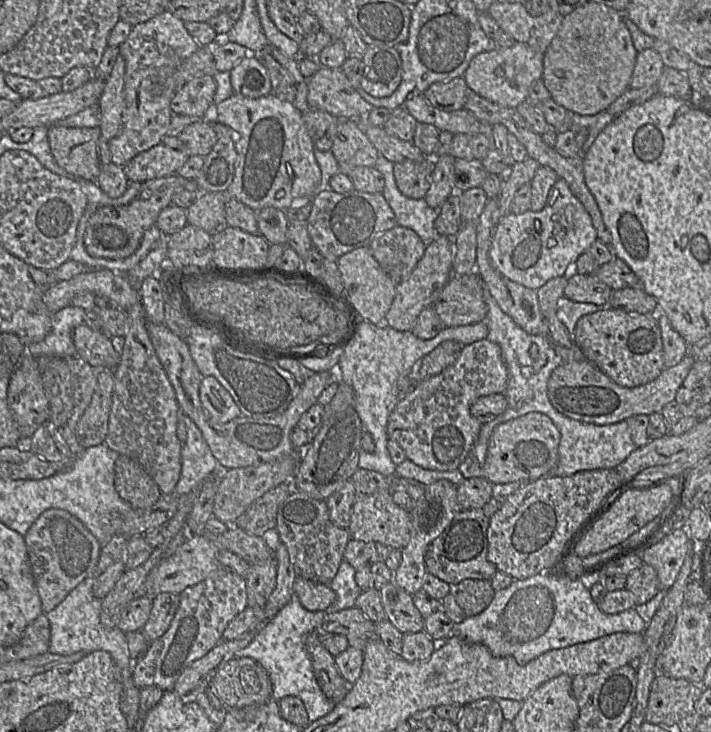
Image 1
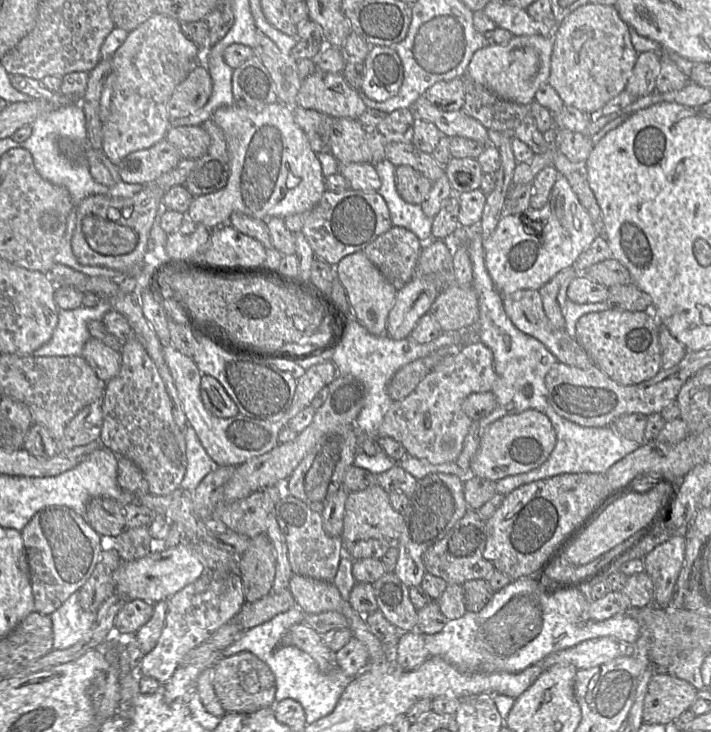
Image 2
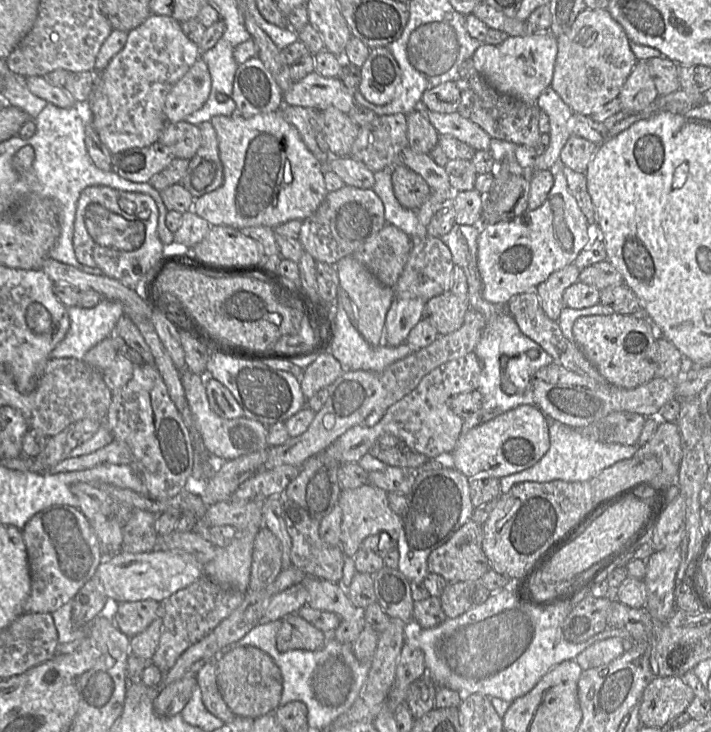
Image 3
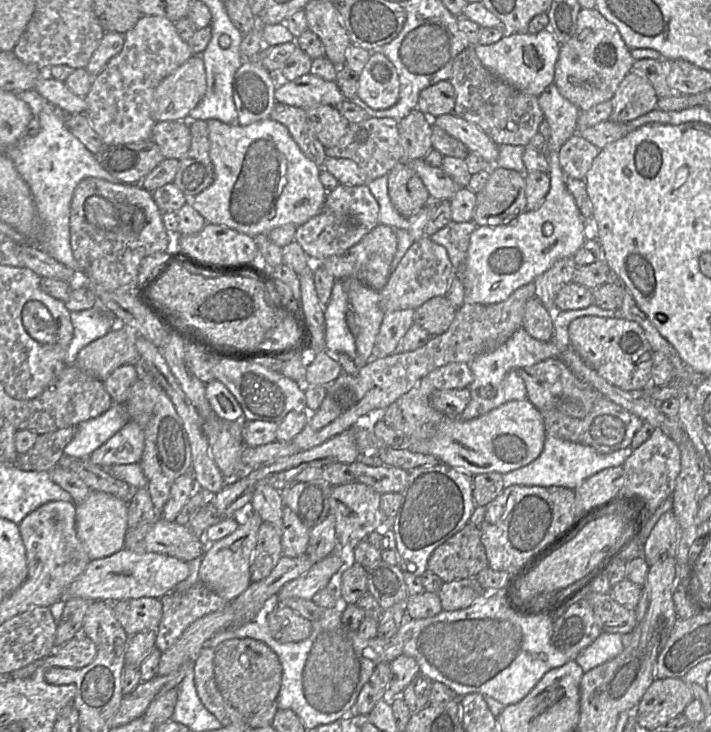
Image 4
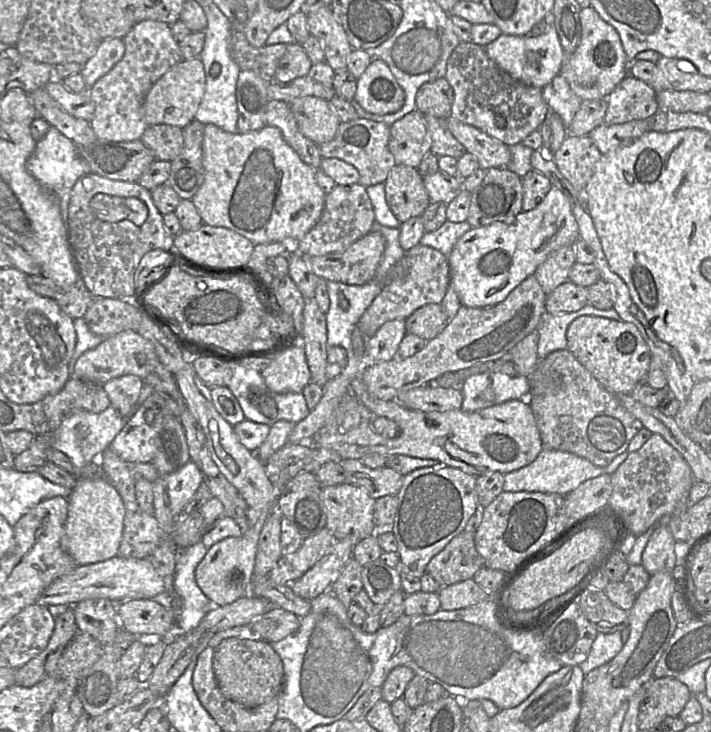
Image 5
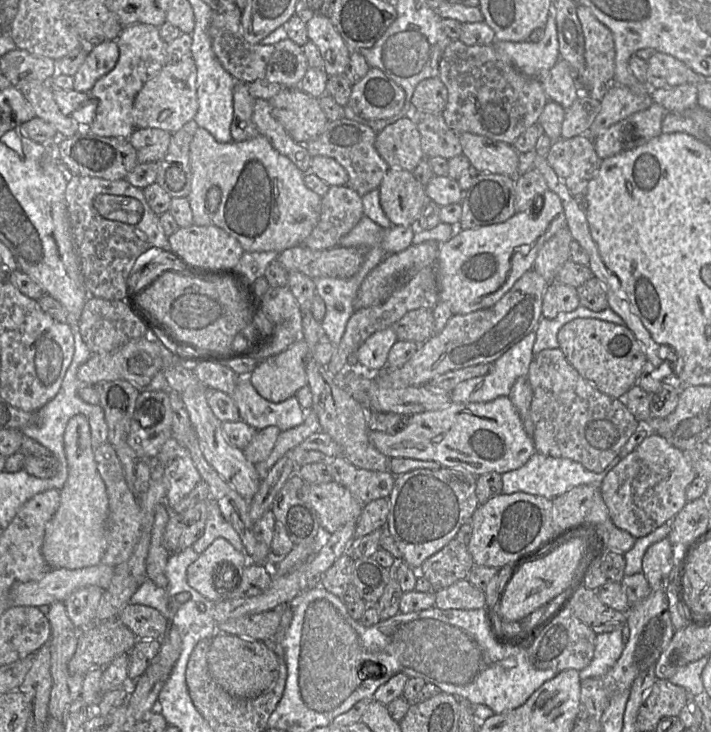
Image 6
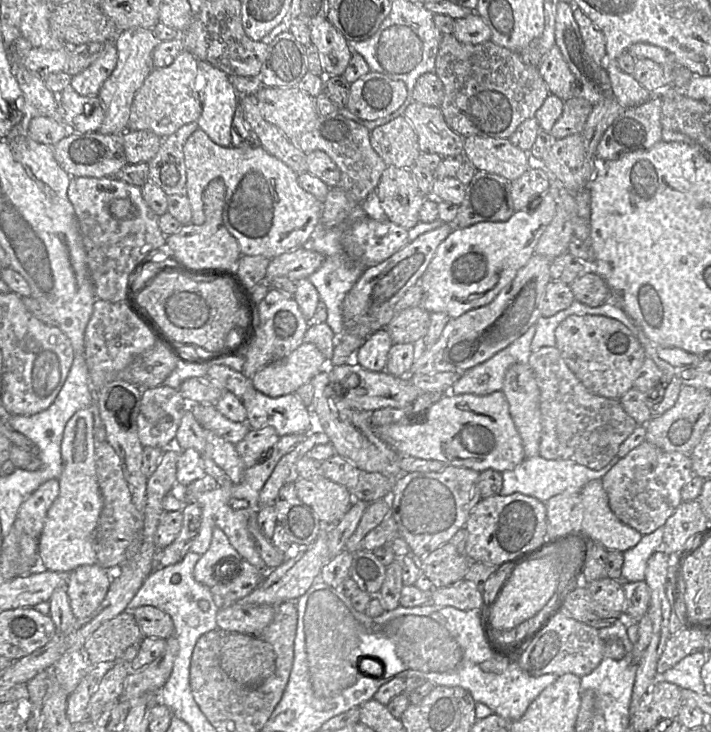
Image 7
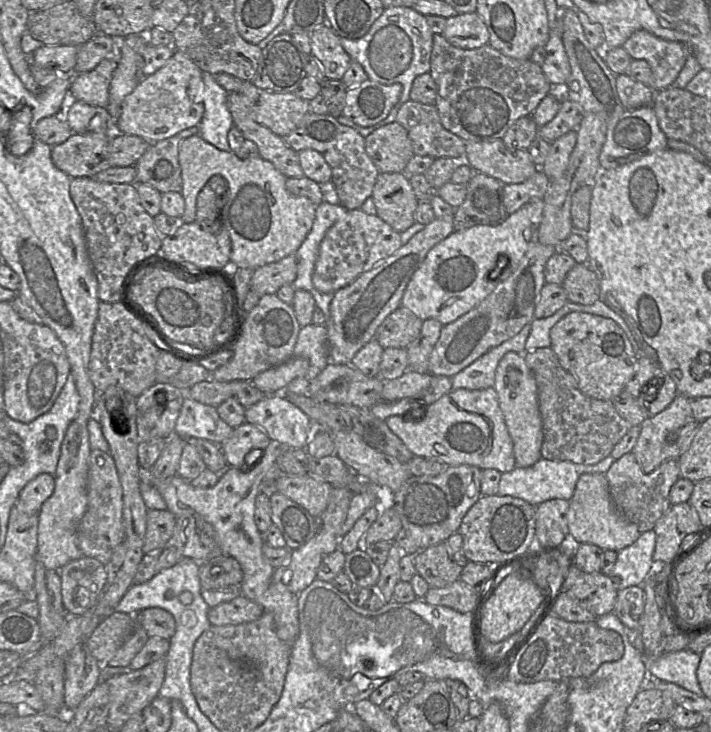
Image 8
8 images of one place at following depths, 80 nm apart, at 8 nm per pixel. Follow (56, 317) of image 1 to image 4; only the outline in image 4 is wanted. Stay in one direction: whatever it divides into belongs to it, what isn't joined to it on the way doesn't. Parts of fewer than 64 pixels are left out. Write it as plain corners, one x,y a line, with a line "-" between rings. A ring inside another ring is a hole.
101,304
83,311
70,312
73,337
67,348
65,364
76,363
79,352
91,342
107,335
120,324
115,314

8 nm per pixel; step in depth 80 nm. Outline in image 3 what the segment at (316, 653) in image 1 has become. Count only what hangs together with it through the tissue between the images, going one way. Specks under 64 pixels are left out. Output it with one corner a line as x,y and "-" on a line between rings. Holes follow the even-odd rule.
292,613
282,618
276,642
279,652
293,649
315,651
324,646
325,634
297,613

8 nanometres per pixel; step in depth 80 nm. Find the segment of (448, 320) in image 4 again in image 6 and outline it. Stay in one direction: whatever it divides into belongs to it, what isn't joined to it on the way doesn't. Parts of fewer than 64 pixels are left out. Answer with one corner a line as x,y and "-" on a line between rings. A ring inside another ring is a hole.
418,308
406,313
391,327
398,340
413,341
422,344
434,334
432,309

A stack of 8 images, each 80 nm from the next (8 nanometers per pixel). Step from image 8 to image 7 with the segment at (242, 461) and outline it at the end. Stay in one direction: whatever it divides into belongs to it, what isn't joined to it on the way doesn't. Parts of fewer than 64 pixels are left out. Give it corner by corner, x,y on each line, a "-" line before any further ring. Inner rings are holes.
273,427
250,429
244,439
235,444
235,448
246,468
249,468
265,457
278,440
279,436

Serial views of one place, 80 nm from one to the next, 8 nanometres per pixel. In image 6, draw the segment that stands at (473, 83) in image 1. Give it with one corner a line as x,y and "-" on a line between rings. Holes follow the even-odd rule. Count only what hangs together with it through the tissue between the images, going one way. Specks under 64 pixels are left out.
551,4
549,8
544,35
540,41
495,40
492,46
498,55
508,58
518,70
529,77
539,77
549,71
560,59
554,5

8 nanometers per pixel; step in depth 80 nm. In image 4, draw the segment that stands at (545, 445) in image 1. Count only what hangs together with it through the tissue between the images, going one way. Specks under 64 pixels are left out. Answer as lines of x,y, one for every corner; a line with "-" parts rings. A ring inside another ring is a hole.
524,399
508,401
471,420
445,416
432,436
421,440
407,439
404,436
399,449
433,455
440,463
467,472
471,476
489,472
505,474
538,458
545,439
546,431
541,412
528,399

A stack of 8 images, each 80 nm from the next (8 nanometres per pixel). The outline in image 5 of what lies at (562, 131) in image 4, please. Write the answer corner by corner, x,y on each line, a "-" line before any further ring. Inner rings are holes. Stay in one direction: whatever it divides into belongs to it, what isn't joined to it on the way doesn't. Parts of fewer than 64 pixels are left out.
559,74
556,75
541,92
549,110
557,113
564,126
568,127
579,109
581,100
571,90
566,79

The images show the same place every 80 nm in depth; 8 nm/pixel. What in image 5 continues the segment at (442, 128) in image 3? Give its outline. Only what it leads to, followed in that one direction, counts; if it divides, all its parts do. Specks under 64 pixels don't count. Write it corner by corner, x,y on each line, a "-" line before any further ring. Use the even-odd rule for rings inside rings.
447,117
447,125
466,151
477,158
480,168
487,170
494,167
506,167
510,162
509,146
500,140
452,117

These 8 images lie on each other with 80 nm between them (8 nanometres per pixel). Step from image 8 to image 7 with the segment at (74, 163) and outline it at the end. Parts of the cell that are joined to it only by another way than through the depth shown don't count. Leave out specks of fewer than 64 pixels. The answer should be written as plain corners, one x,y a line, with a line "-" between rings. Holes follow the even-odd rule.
70,132
53,148
55,159
71,177
114,177
128,164
121,135
101,134
99,132

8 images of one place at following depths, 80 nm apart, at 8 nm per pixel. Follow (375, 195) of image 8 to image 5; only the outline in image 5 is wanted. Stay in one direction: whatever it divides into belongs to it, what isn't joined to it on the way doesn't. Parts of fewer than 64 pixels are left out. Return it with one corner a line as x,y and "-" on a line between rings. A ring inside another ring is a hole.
395,164
385,180
386,202
401,222
421,216
430,199
417,168

